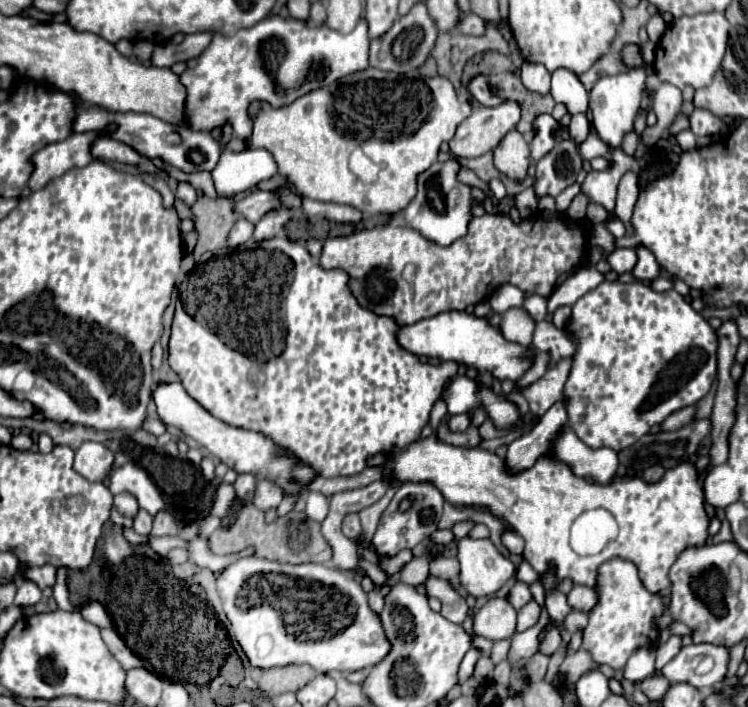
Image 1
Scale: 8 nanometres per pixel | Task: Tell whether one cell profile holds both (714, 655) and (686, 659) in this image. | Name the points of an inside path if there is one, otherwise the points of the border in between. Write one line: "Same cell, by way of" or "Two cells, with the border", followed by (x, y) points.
Same cell, by way of (699, 650), (689, 655)

